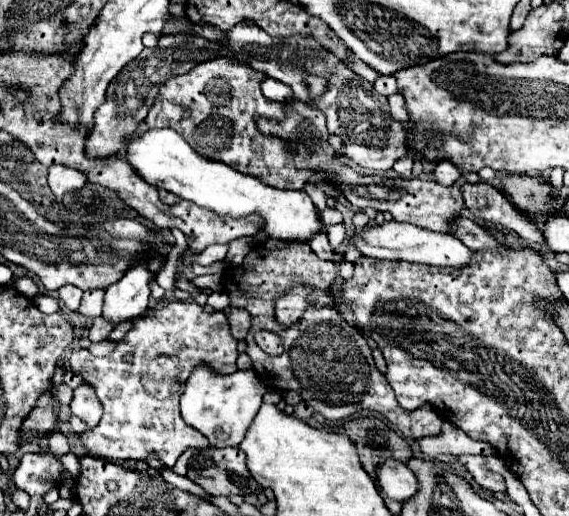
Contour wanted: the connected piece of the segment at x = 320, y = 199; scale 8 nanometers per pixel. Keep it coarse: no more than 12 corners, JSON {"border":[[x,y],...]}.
{"border":[[306,184],[308,196],[318,210],[326,208],[326,196],[318,186]]}

